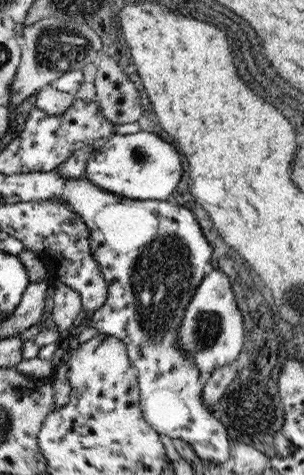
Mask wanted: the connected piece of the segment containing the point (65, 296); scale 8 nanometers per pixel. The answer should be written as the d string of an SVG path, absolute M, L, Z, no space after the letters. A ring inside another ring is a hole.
M60 282L54 287L51 302L53 302L52 320L59 331L71 326L77 314L82 310L80 296L77 292Z

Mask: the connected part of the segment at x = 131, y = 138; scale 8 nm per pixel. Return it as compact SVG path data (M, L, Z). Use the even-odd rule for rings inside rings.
M139 130L133 134L118 135L114 133L113 136L109 137L109 140L99 144L89 155L81 178L87 179L91 184L106 192L127 199L165 200L167 196L171 196L175 186L179 184L179 180L183 176L179 152L171 144L161 139L159 135L151 132Z

